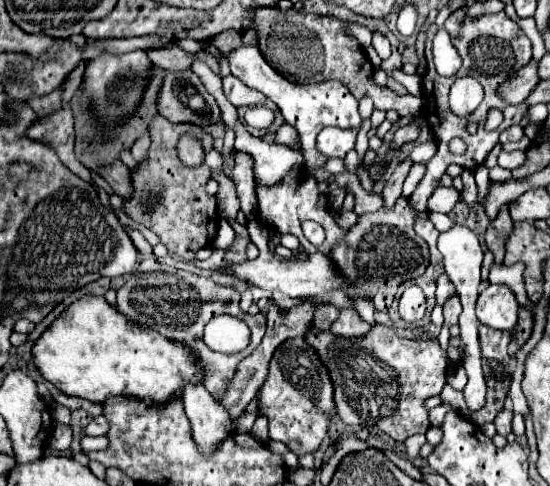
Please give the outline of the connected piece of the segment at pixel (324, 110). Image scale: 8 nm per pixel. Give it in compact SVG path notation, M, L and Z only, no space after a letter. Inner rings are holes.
M240 47L240 49L236 49L228 55L228 61L230 61L230 69L232 69L234 77L238 77L246 87L264 93L270 101L274 101L280 107L286 123L296 127L296 131L300 133L302 155L304 155L306 167L316 171L318 181L328 179L330 175L322 169L326 159L316 151L316 135L326 125L340 125L340 127L352 127L352 129L360 127L358 101L346 89L346 85L342 85L340 81L320 81L320 83L314 83L314 85L298 85L298 83L286 81L286 77L276 73L266 63L266 59L262 57L258 47Z

